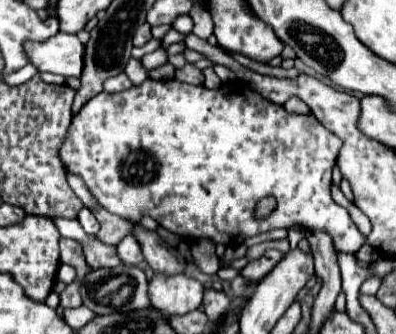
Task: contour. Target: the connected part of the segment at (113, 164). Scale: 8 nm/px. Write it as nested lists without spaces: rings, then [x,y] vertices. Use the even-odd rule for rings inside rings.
[[[146,79],[142,85],[130,87],[126,91],[120,93],[100,93],[96,97],[90,99],[90,103],[86,103],[78,115],[74,115],[72,125],[68,129],[66,141],[62,145],[60,157],[66,165],[68,171],[80,175],[86,183],[86,187],[90,189],[90,193],[96,197],[96,201],[108,209],[110,213],[128,219],[128,221],[140,221],[144,215],[150,215],[152,219],[158,221],[158,225],[162,225],[164,229],[180,235],[182,239],[210,239],[214,243],[222,243],[222,245],[238,245],[240,241],[278,229],[278,227],[304,227],[306,231],[324,231],[328,235],[332,235],[334,245],[338,251],[344,253],[356,253],[362,243],[364,237],[360,235],[360,231],[356,229],[356,225],[352,223],[348,211],[340,205],[334,203],[330,189],[332,189],[332,167],[336,163],[336,157],[340,155],[340,147],[342,147],[342,139],[338,135],[334,135],[332,131],[326,131],[326,127],[314,117],[314,115],[298,115],[298,113],[288,113],[284,109],[284,105],[276,105],[276,103],[268,103],[262,95],[256,95],[256,91],[252,91],[244,81],[236,81],[230,85],[220,85],[216,89],[208,89],[204,85],[188,85],[188,83],[180,83],[176,79]],[[264,197],[274,197],[276,199],[276,209],[266,215],[266,217],[256,217],[256,203]]]

